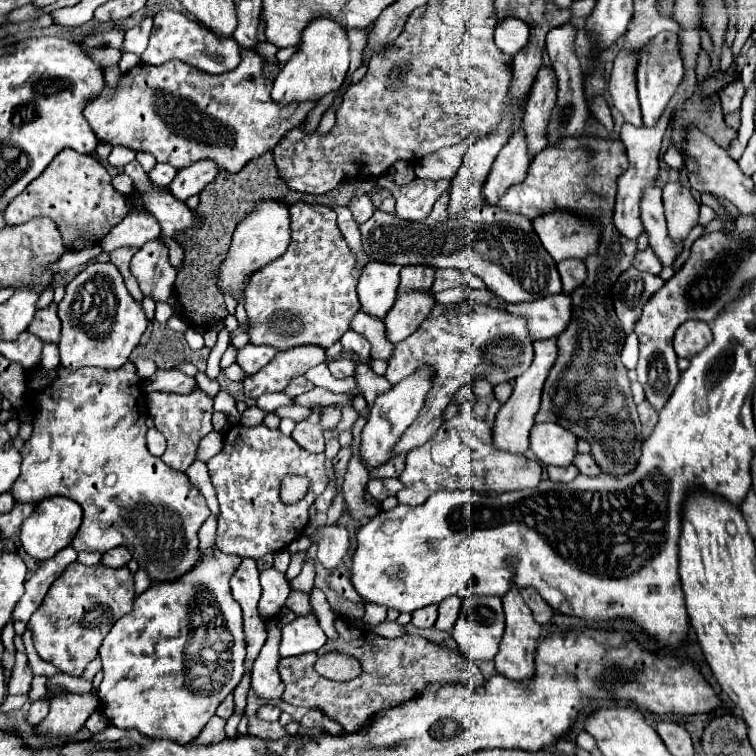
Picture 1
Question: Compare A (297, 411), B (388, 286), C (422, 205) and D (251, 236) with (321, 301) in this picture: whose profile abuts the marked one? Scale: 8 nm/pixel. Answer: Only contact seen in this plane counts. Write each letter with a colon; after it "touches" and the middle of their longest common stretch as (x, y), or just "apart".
A: apart
B: touches (356, 288)
C: apart
D: touches (284, 250)

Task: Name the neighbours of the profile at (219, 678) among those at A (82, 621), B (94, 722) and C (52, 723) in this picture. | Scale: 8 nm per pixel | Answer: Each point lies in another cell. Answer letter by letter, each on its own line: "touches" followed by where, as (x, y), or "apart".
A: touches (113, 624)
B: touches (104, 714)
C: touches (98, 699)

